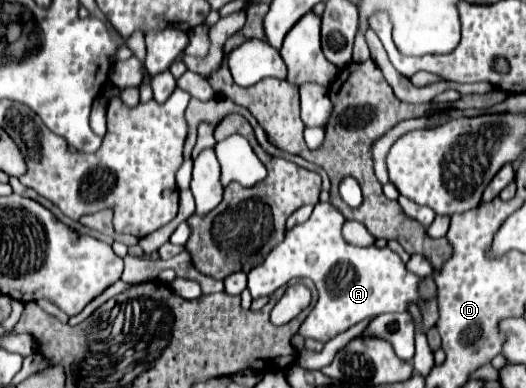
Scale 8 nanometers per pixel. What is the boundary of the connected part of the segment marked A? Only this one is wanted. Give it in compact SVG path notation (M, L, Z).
M318 203L310 215L310 219L302 225L286 231L286 237L280 245L276 245L262 265L254 267L248 273L248 289L254 299L268 297L276 291L276 281L288 281L292 277L310 277L318 289L318 301L304 319L298 329L298 335L310 337L316 341L330 341L338 333L350 329L366 317L374 317L380 313L406 311L410 301L416 301L422 309L424 331L436 325L438 311L436 299L428 303L420 303L418 283L420 277L406 271L402 259L388 247L378 249L370 247L354 247L342 239L342 227L345 218L334 205Z

